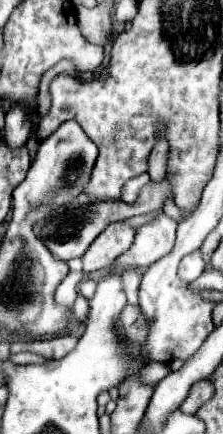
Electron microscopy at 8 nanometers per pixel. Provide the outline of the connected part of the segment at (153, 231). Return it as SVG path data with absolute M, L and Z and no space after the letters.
M161 214L151 224L141 226L129 252L123 256L125 264L133 264L137 268L149 268L159 258L169 254L175 246L175 228L177 222L165 214Z

